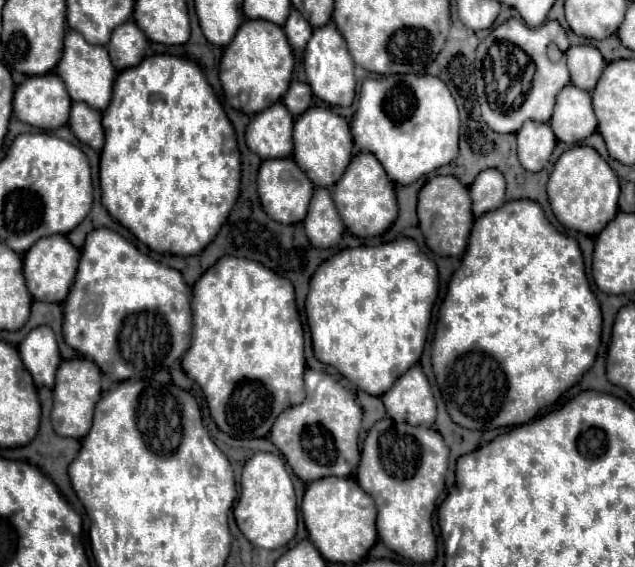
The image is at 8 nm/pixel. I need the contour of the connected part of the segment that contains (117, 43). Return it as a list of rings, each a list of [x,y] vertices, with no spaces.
[[[133,19],[115,27],[111,41],[107,43],[107,51],[109,57],[113,59],[113,67],[117,71],[135,67],[143,59],[147,43],[149,41],[145,39],[145,33],[137,27],[137,23],[133,23]]]

